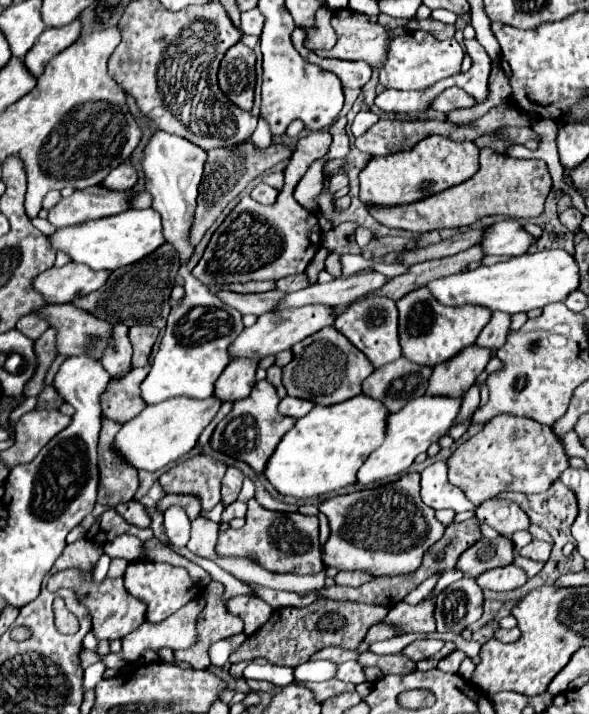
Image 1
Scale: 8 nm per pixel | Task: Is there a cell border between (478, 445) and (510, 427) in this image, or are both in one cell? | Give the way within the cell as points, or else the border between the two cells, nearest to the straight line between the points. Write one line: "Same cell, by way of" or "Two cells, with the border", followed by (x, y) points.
Same cell, by way of (494, 434)

